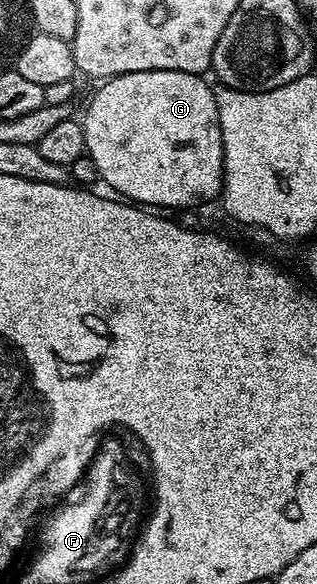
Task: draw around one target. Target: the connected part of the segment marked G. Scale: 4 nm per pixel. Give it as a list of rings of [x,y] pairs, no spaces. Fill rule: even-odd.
[[[142,71],[141,73],[125,73],[108,79],[103,87],[91,99],[87,112],[81,115],[83,132],[85,133],[85,154],[91,158],[93,165],[97,165],[100,180],[112,187],[116,196],[142,205],[147,209],[163,209],[159,207],[195,207],[198,203],[207,203],[210,199],[218,200],[223,190],[223,138],[219,124],[219,110],[215,100],[215,91],[206,83],[203,75],[190,75],[180,71]]]

